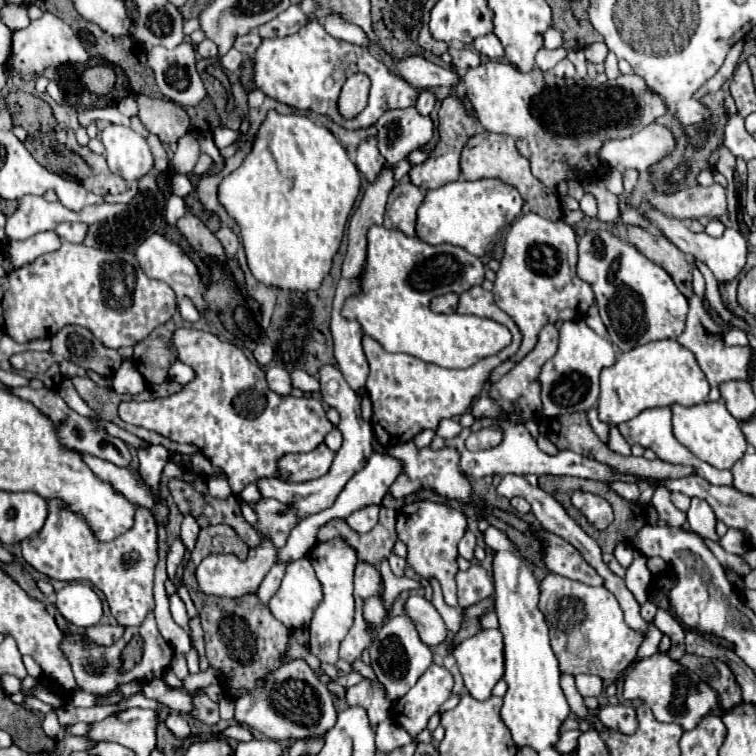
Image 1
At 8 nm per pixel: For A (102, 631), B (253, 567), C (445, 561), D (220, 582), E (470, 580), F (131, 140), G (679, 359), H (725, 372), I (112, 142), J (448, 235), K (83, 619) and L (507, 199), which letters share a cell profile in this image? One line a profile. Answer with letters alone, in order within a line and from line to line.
A
B D
C
E
F I
G
H
J L
K

